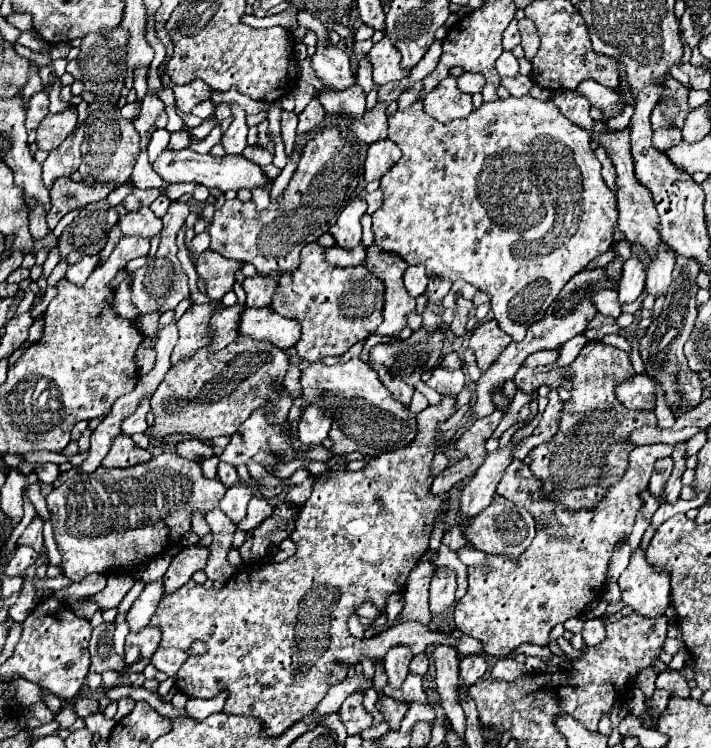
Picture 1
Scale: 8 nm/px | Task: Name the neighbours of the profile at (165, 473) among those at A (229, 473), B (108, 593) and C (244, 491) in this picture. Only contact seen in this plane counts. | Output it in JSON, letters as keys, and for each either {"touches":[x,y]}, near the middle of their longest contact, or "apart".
{"A":{"touches":[221,482]},"B":{"touches":[115,571]},"C":{"touches":[222,496]}}

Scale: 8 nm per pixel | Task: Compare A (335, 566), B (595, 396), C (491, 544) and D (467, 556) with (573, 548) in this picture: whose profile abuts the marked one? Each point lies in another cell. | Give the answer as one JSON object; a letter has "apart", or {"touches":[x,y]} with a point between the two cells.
{"A":{"touches":[476,640]},"B":{"touches":[584,507]},"C":{"touches":[534,522]},"D":{"touches":[479,566]}}

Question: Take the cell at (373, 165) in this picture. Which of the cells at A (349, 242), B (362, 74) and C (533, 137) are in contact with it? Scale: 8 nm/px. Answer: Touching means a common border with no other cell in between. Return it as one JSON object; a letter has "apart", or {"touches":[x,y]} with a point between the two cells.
{"A":"apart","B":"apart","C":{"touches":[397,160]}}

